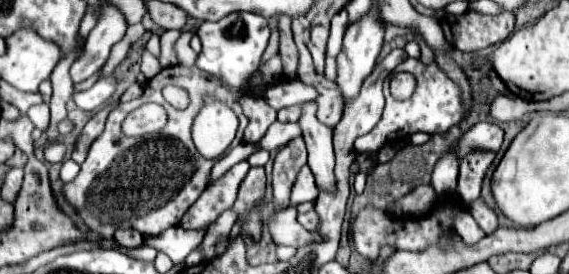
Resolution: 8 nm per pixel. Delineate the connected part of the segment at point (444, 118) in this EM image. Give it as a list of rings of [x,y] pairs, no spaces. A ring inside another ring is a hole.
[[[408,58],[406,62],[402,62],[396,70],[408,70],[416,76],[418,84],[416,90],[412,94],[410,100],[398,102],[392,98],[390,90],[388,90],[388,78],[386,78],[386,86],[384,86],[384,96],[386,96],[386,108],[382,114],[382,120],[374,126],[372,132],[356,138],[354,148],[358,154],[364,152],[378,152],[390,138],[394,138],[400,130],[400,136],[410,136],[416,132],[426,132],[426,134],[444,134],[448,132],[452,126],[460,124],[464,118],[464,100],[462,100],[462,92],[458,88],[458,84],[438,66],[438,64],[422,64],[416,58]]]

